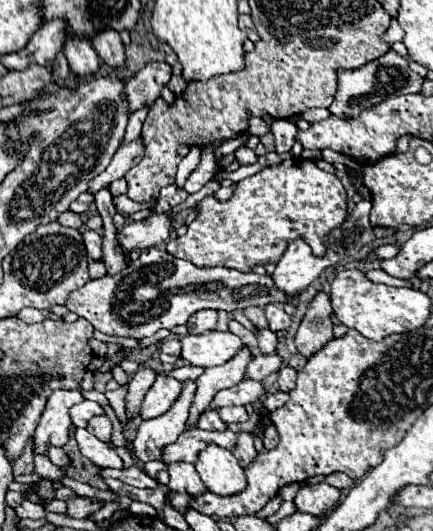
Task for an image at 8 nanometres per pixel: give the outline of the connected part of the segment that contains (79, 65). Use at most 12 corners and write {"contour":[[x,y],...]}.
{"contour":[[66,38],[62,54],[78,76],[100,66],[88,38]]}

